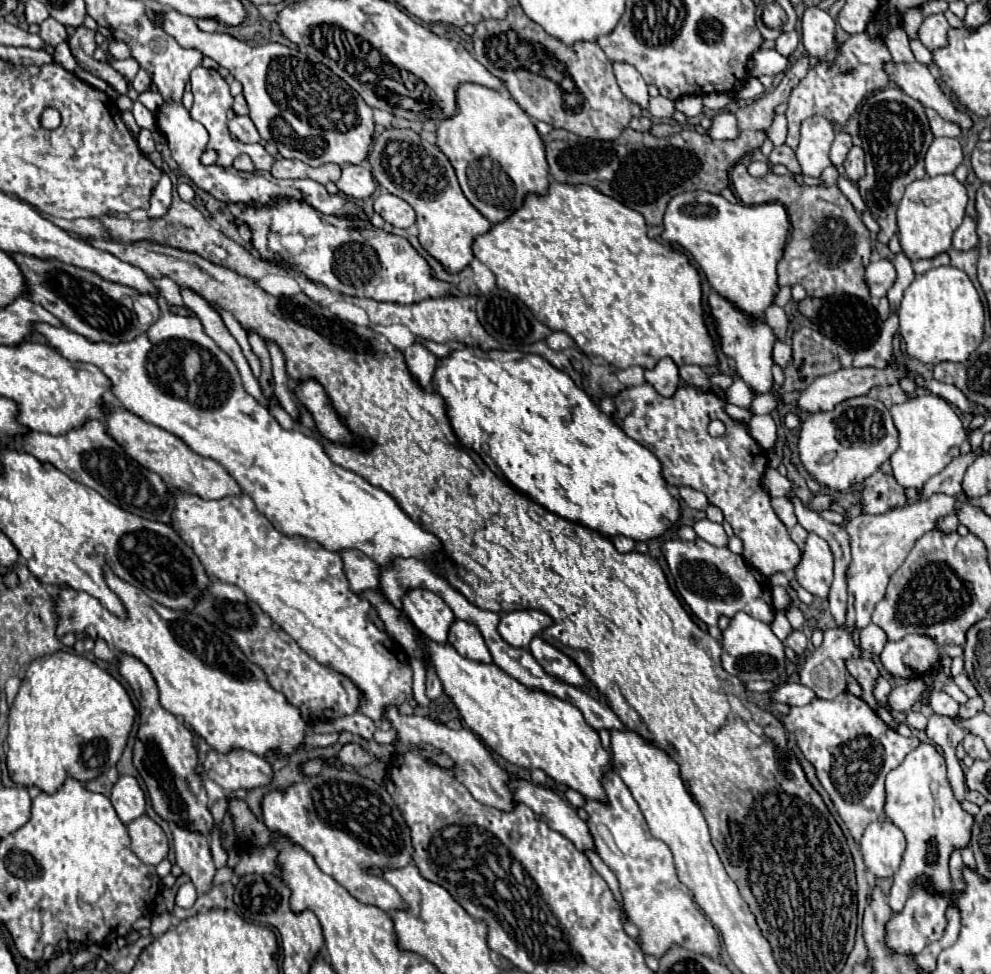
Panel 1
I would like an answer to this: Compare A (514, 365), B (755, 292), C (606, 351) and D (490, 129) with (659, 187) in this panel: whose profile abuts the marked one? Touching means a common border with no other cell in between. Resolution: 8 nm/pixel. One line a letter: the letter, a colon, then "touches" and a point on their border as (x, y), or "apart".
A: apart
B: touches (683, 193)
C: touches (606, 195)
D: touches (546, 158)

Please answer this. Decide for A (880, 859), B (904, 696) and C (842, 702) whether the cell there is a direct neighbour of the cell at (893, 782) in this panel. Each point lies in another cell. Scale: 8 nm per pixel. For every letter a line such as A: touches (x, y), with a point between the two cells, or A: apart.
A: touches (905, 844)
B: apart
C: touches (893, 769)

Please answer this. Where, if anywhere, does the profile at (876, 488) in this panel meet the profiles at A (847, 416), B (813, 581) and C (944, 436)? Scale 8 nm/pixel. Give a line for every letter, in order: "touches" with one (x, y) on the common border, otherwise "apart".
A: touches (869, 475)
B: apart
C: touches (897, 481)

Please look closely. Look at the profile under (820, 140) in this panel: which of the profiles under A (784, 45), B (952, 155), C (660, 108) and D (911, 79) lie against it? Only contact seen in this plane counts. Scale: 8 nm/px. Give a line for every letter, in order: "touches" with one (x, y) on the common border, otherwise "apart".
A: apart
B: apart
C: apart
D: apart

